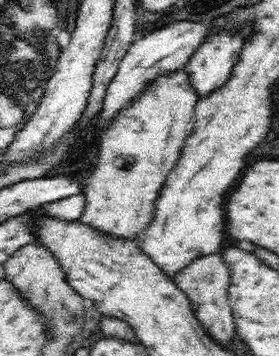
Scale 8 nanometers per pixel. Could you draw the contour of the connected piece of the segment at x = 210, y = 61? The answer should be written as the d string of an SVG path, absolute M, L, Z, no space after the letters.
M211 37L185 66L186 80L198 99L227 85L244 45L231 37Z

